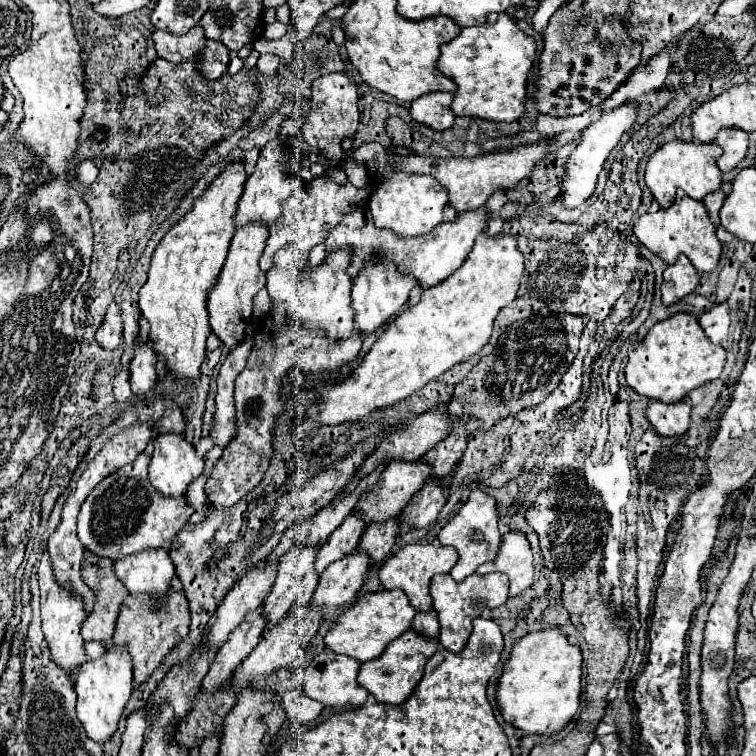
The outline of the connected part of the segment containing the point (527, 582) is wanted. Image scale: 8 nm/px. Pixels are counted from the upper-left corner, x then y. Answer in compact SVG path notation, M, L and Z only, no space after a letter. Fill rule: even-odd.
M508 532L502 536L502 546L494 560L494 570L508 576L510 596L518 596L532 586L532 550L522 532Z

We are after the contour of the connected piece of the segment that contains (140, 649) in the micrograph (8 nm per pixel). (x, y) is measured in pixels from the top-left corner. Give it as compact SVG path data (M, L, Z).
M172 590L166 596L166 604L160 612L154 612L150 600L146 596L128 596L116 624L116 632L112 638L114 646L124 646L132 658L134 666L134 688L150 678L150 674L164 662L164 658L188 636L190 626L190 612L188 600L182 590Z

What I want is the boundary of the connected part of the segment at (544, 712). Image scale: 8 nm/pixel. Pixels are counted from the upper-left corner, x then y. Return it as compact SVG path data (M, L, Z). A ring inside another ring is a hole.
M558 628L530 632L520 638L510 658L506 660L504 674L500 676L496 700L504 720L526 734L550 736L564 728L578 712L582 690L582 652L568 642L568 636Z

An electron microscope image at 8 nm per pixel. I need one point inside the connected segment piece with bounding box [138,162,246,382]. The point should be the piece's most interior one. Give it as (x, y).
(185, 265)

